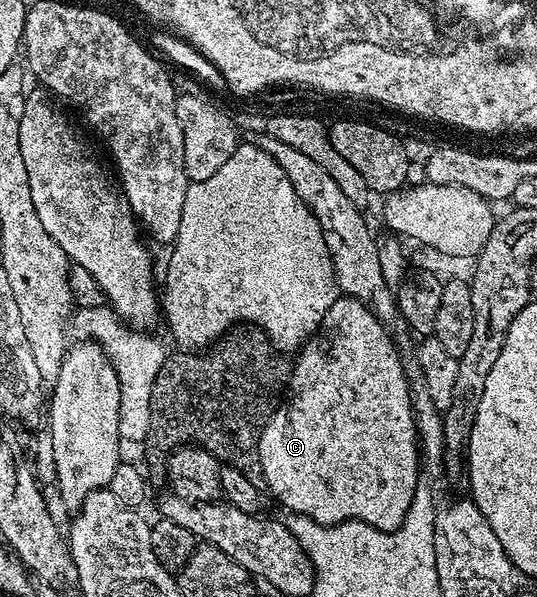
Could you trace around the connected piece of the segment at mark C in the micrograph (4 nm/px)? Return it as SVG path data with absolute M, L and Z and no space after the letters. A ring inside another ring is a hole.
M338 297L334 305L326 313L321 321L322 337L312 342L312 347L304 351L304 359L296 367L299 384L294 385L294 405L288 406L288 411L273 420L272 427L267 429L262 445L262 455L258 458L258 471L264 474L264 483L268 486L267 494L277 499L288 511L293 511L293 516L304 513L326 517L328 523L338 521L347 523L349 519L356 519L359 523L381 523L382 525L395 525L400 523L399 514L408 506L408 499L413 499L418 494L416 486L422 476L422 454L416 437L416 418L412 412L412 394L408 388L408 378L404 372L404 359L396 348L393 336L387 327L380 322L380 318L374 314L372 308L362 299L351 297Z

